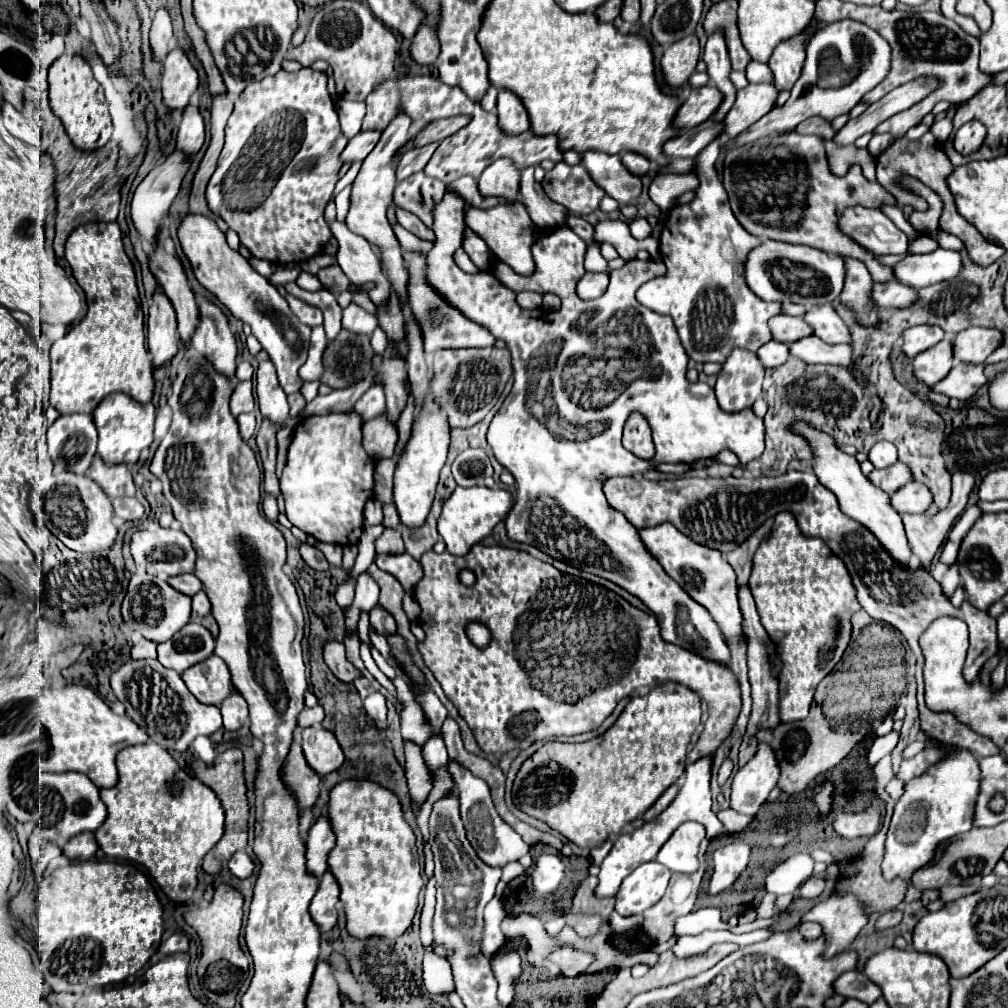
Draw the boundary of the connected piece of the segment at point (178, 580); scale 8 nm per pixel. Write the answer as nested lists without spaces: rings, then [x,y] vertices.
[[[193,573],[177,575],[177,577],[169,577],[169,585],[171,585],[173,589],[181,591],[183,595],[189,595],[189,597],[197,595],[197,593],[203,589],[203,585],[199,583],[199,579],[197,579]]]

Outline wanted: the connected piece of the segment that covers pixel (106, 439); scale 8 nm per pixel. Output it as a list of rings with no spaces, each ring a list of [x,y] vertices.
[[[111,393],[97,405],[93,411],[93,419],[99,431],[99,445],[97,453],[105,463],[125,463],[133,465],[139,459],[139,453],[149,447],[153,441],[153,423],[155,423],[155,407],[143,405],[131,399],[125,393]]]

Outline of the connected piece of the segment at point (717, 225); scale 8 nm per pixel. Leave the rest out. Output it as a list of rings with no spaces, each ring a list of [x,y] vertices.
[[[715,139],[705,151],[697,155],[695,173],[699,175],[699,189],[695,191],[695,199],[689,205],[677,205],[669,211],[667,221],[663,225],[659,247],[663,263],[667,265],[667,273],[663,277],[655,277],[643,283],[637,291],[637,301],[657,313],[665,313],[673,317],[681,343],[687,355],[697,363],[725,363],[735,347],[743,347],[749,351],[757,351],[763,343],[773,339],[769,329],[769,319],[781,315],[781,303],[767,303],[759,299],[751,289],[747,289],[747,281],[743,279],[743,263],[747,253],[757,247],[761,239],[747,233],[739,221],[735,219],[723,183],[717,171],[717,157],[719,157],[719,139]]]

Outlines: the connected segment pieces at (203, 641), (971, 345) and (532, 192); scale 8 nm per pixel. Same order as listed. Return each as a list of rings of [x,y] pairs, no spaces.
[[[189,621],[169,641],[157,645],[157,659],[163,667],[183,673],[191,665],[207,659],[213,653],[215,641],[211,633],[201,625]]]
[[[969,327],[957,333],[955,339],[955,359],[965,363],[983,363],[999,345],[1003,343],[1003,333],[997,329]]]
[[[525,167],[521,171],[521,201],[527,207],[531,219],[537,227],[553,227],[563,225],[567,217],[567,209],[559,207],[557,203],[551,203],[547,195],[543,195],[541,185],[533,179],[535,167]]]

